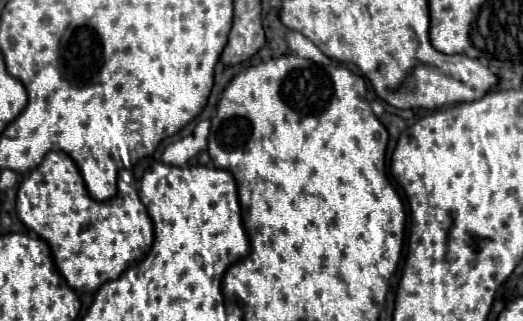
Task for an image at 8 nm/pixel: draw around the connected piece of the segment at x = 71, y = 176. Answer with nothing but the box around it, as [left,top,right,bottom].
[16,151,154,293]

